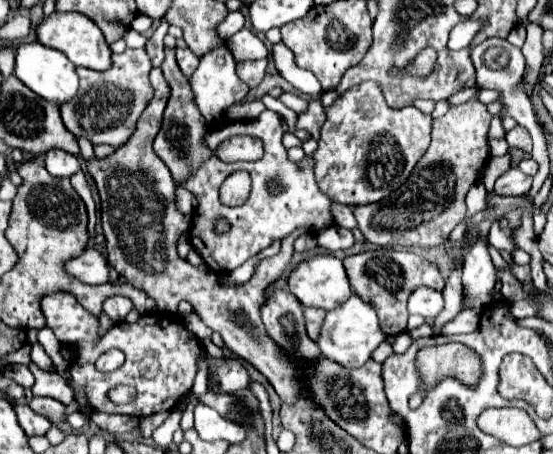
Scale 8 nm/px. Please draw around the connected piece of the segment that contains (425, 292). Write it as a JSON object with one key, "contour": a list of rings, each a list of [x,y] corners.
{"contour":[[[424,285],[412,291],[408,299],[408,311],[418,313],[424,319],[434,319],[442,311],[442,307],[444,307],[442,293],[432,287],[424,287]]]}

